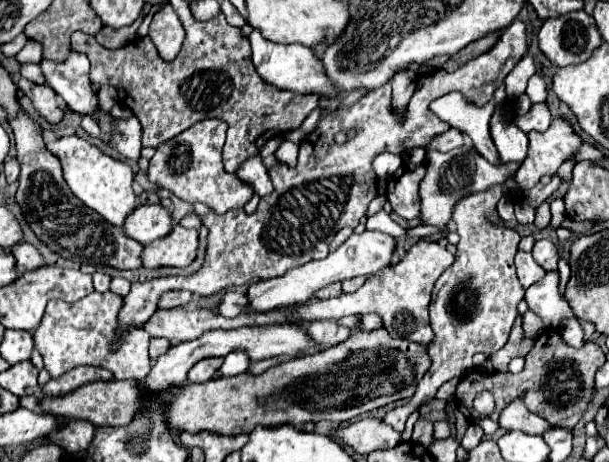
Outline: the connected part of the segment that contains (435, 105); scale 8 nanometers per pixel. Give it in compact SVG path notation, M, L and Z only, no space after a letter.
M446 93L436 101L432 101L430 109L442 121L466 133L474 141L474 147L482 157L486 157L494 165L504 165L490 139L490 129L488 129L490 115L494 113L494 101L486 103L484 107L476 107L472 103L462 101L462 95L458 93Z

